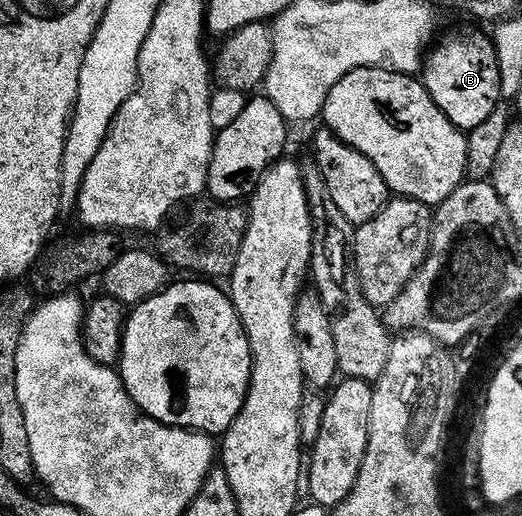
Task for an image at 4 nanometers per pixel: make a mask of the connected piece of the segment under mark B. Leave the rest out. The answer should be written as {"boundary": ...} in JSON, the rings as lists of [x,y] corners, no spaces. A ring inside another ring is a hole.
{"boundary":[[[454,34],[446,38],[434,51],[425,55],[420,71],[420,81],[432,100],[463,132],[476,128],[500,105],[500,69],[494,44],[485,34]]]}

